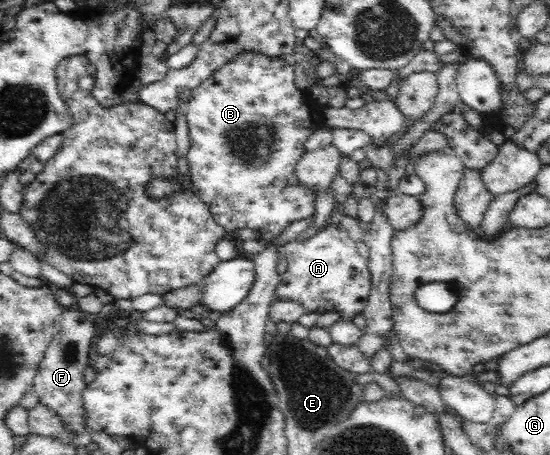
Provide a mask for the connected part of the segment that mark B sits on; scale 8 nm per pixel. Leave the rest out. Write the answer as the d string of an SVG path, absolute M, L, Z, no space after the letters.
M242 53L238 55L236 59L232 59L230 63L226 63L224 67L218 68L210 75L206 81L203 81L194 91L191 91L189 95L186 96L186 101L188 104L188 114L186 119L188 121L188 128L190 130L190 140L192 147L187 155L188 164L190 165L190 170L192 174L192 181L187 181L182 175L179 176L178 180L153 180L148 184L148 194L151 199L162 199L162 197L168 197L172 193L178 193L178 191L191 191L203 203L208 205L214 220L224 227L224 231L227 236L233 237L234 233L240 229L250 227L250 229L260 229L261 230L261 240L269 240L275 235L278 235L282 229L288 227L292 222L298 220L304 220L309 218L314 211L314 204L316 201L316 196L312 190L306 190L306 188L300 188L296 178L294 178L294 168L296 167L296 161L300 160L300 157L304 155L304 141L308 135L312 135L319 130L327 129L325 126L324 118L320 110L322 106L317 101L314 101L310 94L306 94L304 91L297 90L294 85L293 79L297 76L297 72L293 67L280 60L278 57L266 57L265 55L260 55L259 53Z

